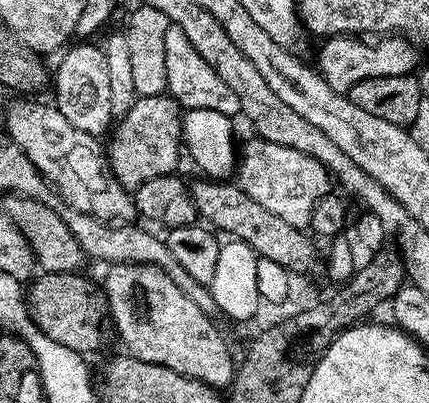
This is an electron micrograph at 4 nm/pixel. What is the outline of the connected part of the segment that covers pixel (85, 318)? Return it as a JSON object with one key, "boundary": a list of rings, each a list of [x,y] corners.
{"boundary":[[[80,272],[41,273],[28,286],[27,300],[29,314],[43,335],[55,339],[55,343],[63,343],[63,347],[71,347],[71,351],[92,355],[105,337],[105,329],[101,326],[103,301],[100,296],[89,293],[89,285],[81,276]]]}

